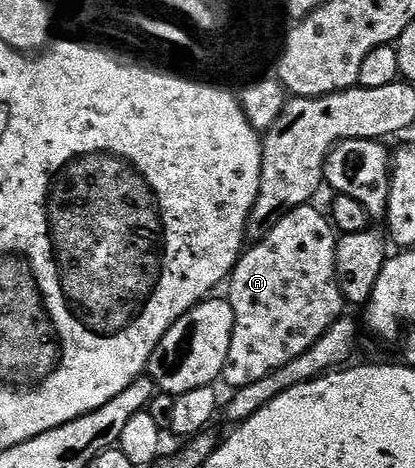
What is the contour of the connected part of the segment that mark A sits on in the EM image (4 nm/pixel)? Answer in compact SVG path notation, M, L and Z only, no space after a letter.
M310 204L287 212L263 240L242 253L227 279L235 324L220 381L233 390L255 384L275 368L283 368L287 360L303 356L342 317L343 299L335 272L339 235L332 221L315 207Z

